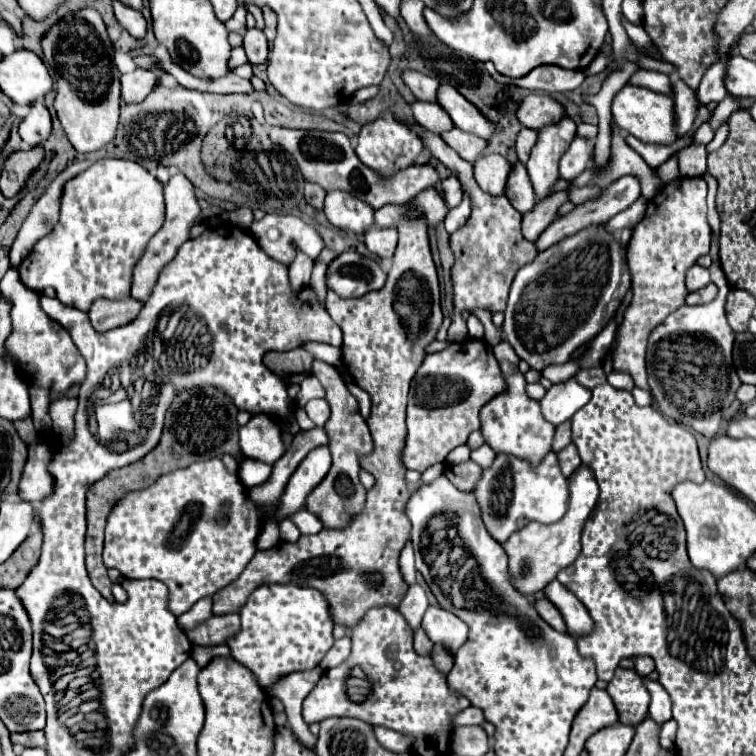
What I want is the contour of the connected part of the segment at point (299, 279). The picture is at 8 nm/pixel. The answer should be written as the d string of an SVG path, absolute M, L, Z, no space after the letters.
M297 255L295 261L289 265L289 281L293 289L303 289L309 285L309 277L311 277L311 269L313 269L313 261L305 255Z

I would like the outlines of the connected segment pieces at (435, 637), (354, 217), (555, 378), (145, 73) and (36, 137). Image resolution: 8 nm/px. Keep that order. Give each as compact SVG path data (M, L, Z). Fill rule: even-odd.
M429 607L423 617L423 629L433 643L445 645L449 651L457 651L467 639L467 625L453 613L441 607Z
M327 191L323 211L335 227L357 235L373 225L375 213L373 207L369 207L361 199L355 199L353 195L347 195L345 191Z
M577 359L565 363L565 365L547 367L545 373L541 373L541 375L543 375L545 379L549 379L553 385L555 385L555 383L565 383L565 381L571 379L571 377L577 373L577 369L579 369L579 361L577 361L577 363L575 363L575 361L577 361Z
M135 69L121 77L121 97L125 103L143 101L159 83L159 73L149 69Z
M37 99L29 107L29 115L19 123L19 135L29 147L33 147L43 143L49 137L49 133L51 133L49 111L45 107L45 101Z

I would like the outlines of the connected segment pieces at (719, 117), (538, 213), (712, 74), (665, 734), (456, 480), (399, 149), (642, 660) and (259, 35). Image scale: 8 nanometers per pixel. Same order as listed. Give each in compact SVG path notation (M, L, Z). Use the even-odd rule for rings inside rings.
M727 95L719 105L717 105L717 109L713 111L713 117L709 119L709 123L711 123L711 127L713 129L717 129L721 123L723 123L723 117L729 117L733 111L737 111L741 107L741 103L739 103L739 99L737 97L733 97L733 95Z
M559 191L543 201L537 201L535 209L531 209L529 213L523 215L523 221L521 221L523 237L529 241L535 241L537 235L541 235L541 231L545 231L545 227L549 227L549 223L555 219L557 209L565 201L567 201L567 191Z
M727 57L719 59L717 63L713 63L703 79L701 79L701 85L697 87L695 95L697 95L697 101L701 107L707 107L711 101L721 101L725 95L727 95L727 89L723 85L723 77L725 77L725 61Z
M673 719L669 723L665 723L665 727L661 727L661 733L659 733L659 745L661 749L671 749L673 747L673 735L677 731L677 723L673 723Z
M471 459L465 463L459 463L459 465L445 467L445 477L461 491L473 491L479 475L481 475L481 467ZM459 467L463 467L463 469L459 471Z
M385 113L383 117L379 117L373 123L363 125L361 133L359 133L359 143L357 143L357 155L359 159L371 167L373 171L377 171L379 175L395 175L397 171L409 167L413 163L413 159L421 153L423 143L421 139L417 139L417 135L413 135L401 121L393 119L389 113Z
M635 657L635 671L637 671L641 677L649 675L653 669L655 669L655 663L653 663L649 657Z
M247 29L243 35L243 49L247 53L247 59L251 65L265 63L267 61L267 39L265 33L259 29Z

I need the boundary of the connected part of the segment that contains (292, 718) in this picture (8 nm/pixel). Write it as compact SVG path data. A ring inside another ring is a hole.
M315 667L311 671L293 673L293 675L287 675L285 679L281 679L281 683L277 683L277 687L273 689L273 695L277 699L281 699L281 703L285 705L285 713L289 717L289 727L295 731L297 739L309 749L315 747L317 737L311 735L307 723L301 717L301 703L311 693L311 689L317 685L321 675L323 675L321 667Z

